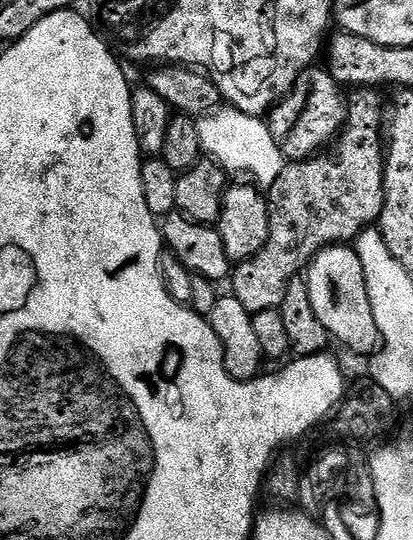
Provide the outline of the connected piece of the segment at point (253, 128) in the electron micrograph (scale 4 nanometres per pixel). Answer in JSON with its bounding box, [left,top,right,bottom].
[195,105,286,189]

